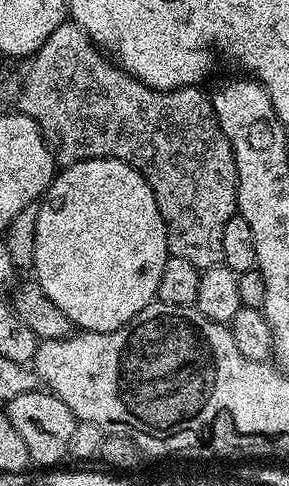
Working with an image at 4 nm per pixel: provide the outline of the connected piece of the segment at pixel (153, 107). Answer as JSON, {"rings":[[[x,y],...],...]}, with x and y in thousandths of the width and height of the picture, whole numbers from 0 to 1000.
{"rings":[[[232,45],[194,53],[194,62],[180,62],[180,70],[166,70],[166,86],[152,86],[152,95],[138,95],[138,103],[118,109],[100,126],[100,132],[107,130],[104,142],[90,148],[90,167],[76,173],[76,191],[62,198],[59,228],[128,251],[145,267],[145,286],[173,298],[187,315],[187,327],[204,340],[260,337],[280,329],[315,329],[318,325],[374,325],[377,329],[412,329],[457,340],[505,368],[512,383],[526,383],[526,399],[540,399],[540,424],[554,424],[554,449],[567,449],[588,525],[651,531],[651,539],[664,539],[664,547],[678,547],[692,556],[765,543],[768,525],[775,523],[775,465],[789,465],[789,449],[813,444],[824,426],[824,360],[817,358],[817,333],[803,317],[803,300],[782,278],[761,267],[727,198],[716,191],[699,191],[702,183],[685,177],[599,181],[588,189],[557,189],[536,181],[516,181],[484,171],[464,156],[426,148],[391,121],[363,123],[363,119],[381,121],[356,113],[339,93],[318,88],[301,66],[270,56],[266,49]]]}

